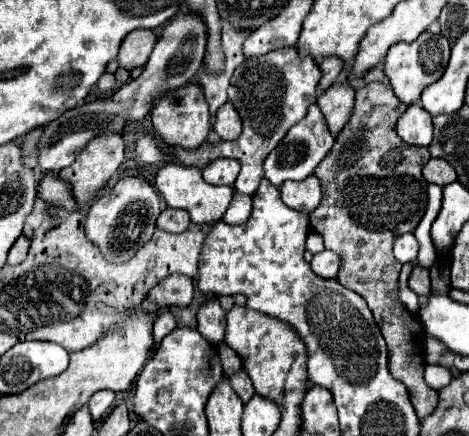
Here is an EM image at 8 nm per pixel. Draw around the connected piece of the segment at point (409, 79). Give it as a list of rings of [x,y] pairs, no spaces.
[[[424,32],[410,44],[406,44],[406,42],[394,44],[384,58],[384,72],[390,80],[394,94],[398,96],[398,100],[402,100],[406,106],[410,106],[412,102],[416,102],[420,98],[420,94],[426,86],[434,84],[434,80],[438,80],[442,76],[442,72],[446,70],[448,58],[450,58],[448,40],[440,34],[434,36],[430,32]]]

